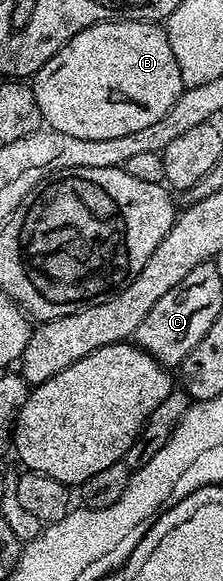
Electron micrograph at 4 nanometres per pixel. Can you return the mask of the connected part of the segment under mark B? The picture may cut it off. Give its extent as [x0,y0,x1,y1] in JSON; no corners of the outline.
[31,20,183,140]

